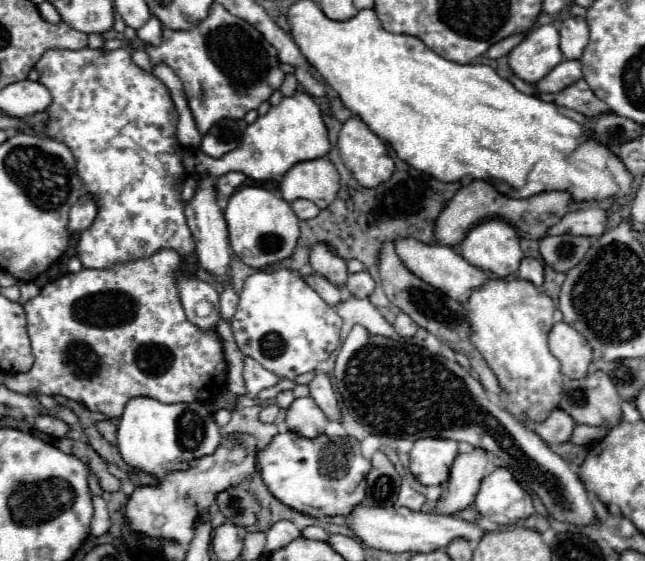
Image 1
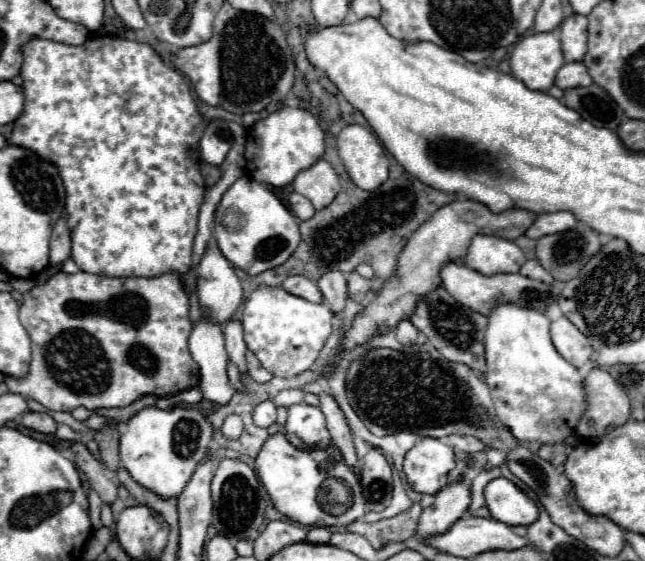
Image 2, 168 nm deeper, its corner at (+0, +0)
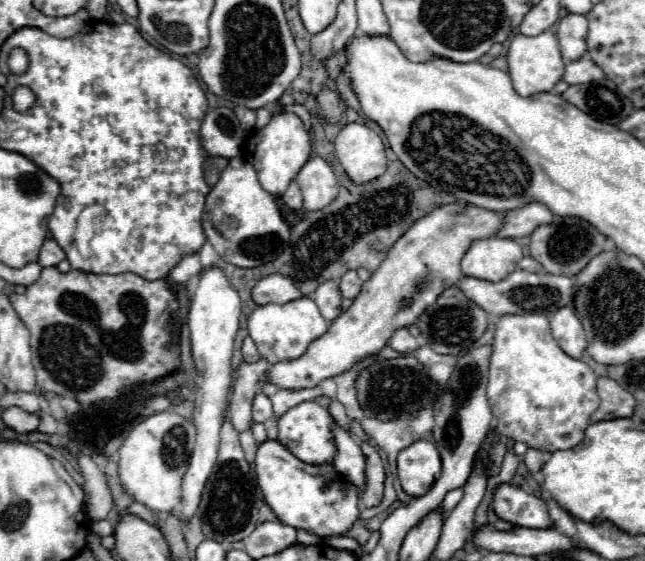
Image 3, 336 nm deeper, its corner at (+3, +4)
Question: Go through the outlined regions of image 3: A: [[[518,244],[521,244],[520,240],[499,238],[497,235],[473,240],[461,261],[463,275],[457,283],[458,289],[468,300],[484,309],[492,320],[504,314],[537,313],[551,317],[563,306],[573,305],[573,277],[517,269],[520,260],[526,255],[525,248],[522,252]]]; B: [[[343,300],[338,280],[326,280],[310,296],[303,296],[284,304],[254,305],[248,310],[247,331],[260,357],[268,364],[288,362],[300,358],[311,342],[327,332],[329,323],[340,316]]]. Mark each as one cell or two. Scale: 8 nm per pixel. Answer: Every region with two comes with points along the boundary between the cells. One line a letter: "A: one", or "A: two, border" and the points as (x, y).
A: two, border (516, 269), (495, 281), (481, 279), (472, 275), (462, 275)
B: two, border (310, 295), (321, 315), (329, 322)

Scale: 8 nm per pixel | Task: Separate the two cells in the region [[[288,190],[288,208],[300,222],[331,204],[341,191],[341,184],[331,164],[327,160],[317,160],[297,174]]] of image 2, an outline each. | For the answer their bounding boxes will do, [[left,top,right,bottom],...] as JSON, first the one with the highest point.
[[289,160,341,211],[288,191,315,222]]

